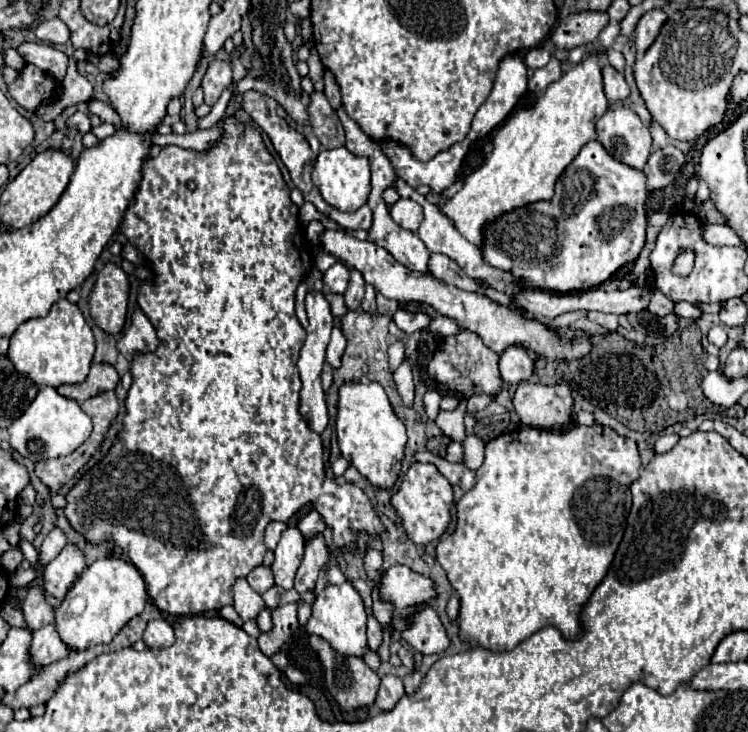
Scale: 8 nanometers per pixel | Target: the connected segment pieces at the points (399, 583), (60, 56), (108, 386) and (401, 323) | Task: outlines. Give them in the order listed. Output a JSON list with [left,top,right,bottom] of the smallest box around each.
[[376,564,436,640],[16,42,68,82],[58,364,120,402],[394,310,430,332]]

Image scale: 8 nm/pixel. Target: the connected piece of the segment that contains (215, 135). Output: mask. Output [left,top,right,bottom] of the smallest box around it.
[152,122,222,152]

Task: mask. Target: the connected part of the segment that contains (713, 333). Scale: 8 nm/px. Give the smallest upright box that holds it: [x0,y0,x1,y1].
[708,326,728,346]

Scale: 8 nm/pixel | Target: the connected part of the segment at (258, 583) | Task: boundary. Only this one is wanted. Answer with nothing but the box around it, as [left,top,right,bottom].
[246,566,274,594]

